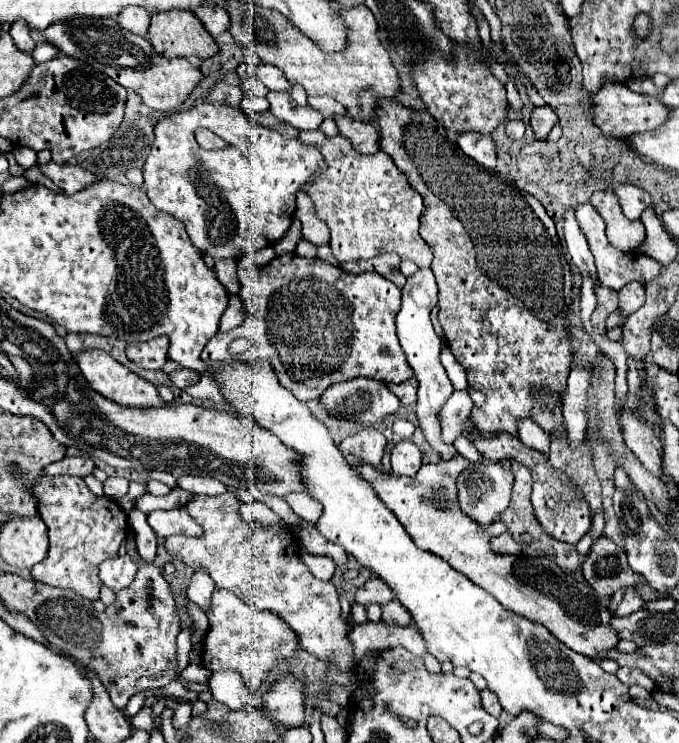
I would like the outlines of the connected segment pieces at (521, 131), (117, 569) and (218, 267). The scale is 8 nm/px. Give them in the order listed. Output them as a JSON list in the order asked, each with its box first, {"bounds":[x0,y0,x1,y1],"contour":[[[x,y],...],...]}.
[{"bounds":[505,119,525,139],"contour":[[[511,119],[505,123],[505,133],[511,139],[521,139],[525,135],[525,123],[521,119]]]},{"bounds":[99,555,137,591],"contour":[[[123,555],[123,557],[103,561],[99,577],[103,585],[111,587],[113,591],[119,591],[125,589],[129,583],[133,583],[135,573],[137,573],[137,563],[129,555]]]},{"bounds":[215,259,239,293],"contour":[[[221,259],[215,261],[215,275],[219,283],[231,293],[239,293],[239,281],[237,281],[237,259]]]}]

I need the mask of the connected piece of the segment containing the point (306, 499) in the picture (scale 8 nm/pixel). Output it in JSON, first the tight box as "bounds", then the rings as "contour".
{"bounds":[285,491,323,523],"contour":[[[301,491],[301,493],[289,493],[289,495],[285,495],[285,501],[287,501],[287,505],[289,505],[303,521],[313,521],[313,523],[317,523],[319,515],[321,515],[321,511],[323,511],[321,503],[313,501],[305,491]]]}

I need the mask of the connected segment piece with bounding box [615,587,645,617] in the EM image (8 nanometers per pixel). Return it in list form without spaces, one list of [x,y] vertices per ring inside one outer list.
[[[629,587],[627,591],[625,591],[625,595],[623,595],[623,601],[621,601],[621,605],[617,607],[617,611],[615,611],[615,615],[619,615],[619,617],[623,617],[623,615],[631,615],[633,611],[639,611],[641,607],[643,607],[643,597],[639,595],[639,591],[635,589],[635,587]]]

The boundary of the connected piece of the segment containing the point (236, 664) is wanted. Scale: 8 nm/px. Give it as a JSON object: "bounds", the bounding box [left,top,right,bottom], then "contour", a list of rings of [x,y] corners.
{"bounds":[203,589,297,693],"contour":[[[215,589],[211,597],[211,609],[207,613],[209,617],[209,633],[203,641],[203,667],[209,671],[221,671],[221,669],[233,669],[239,671],[247,683],[247,687],[257,693],[265,691],[273,679],[279,673],[279,663],[283,659],[293,657],[297,649],[297,637],[281,621],[275,617],[275,613],[259,611],[257,607],[241,601],[233,593],[225,589]]]}

